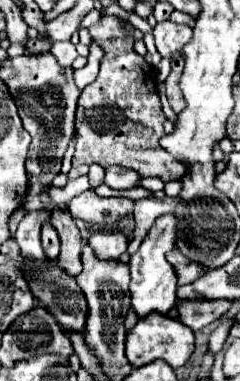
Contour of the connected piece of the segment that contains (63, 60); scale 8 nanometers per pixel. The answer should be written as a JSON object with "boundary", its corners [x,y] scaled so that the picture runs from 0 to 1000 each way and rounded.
{"boundary":[[[238,108],[208,136],[229,147],[242,165],[263,176],[288,176],[325,147],[313,118],[296,108]]]}

